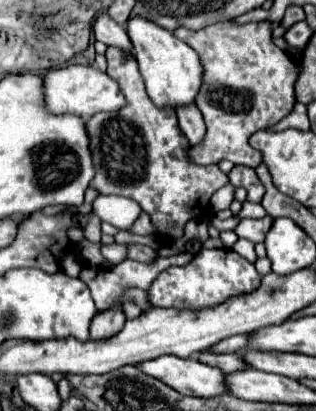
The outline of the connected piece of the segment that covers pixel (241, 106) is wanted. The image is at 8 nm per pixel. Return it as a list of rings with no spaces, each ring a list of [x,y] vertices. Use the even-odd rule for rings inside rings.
[[[222,21],[204,29],[174,29],[174,35],[188,43],[204,65],[202,89],[196,105],[206,123],[206,137],[202,145],[190,147],[188,157],[196,165],[216,165],[222,159],[234,165],[256,169],[262,157],[248,145],[248,137],[260,129],[268,129],[284,119],[294,103],[294,81],[300,65],[290,59],[286,51],[272,43],[272,23],[256,21],[238,25],[236,21]]]

